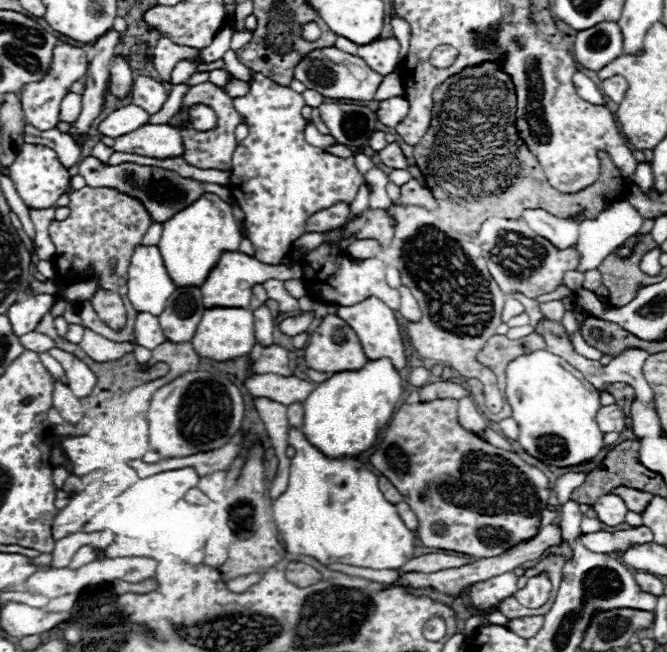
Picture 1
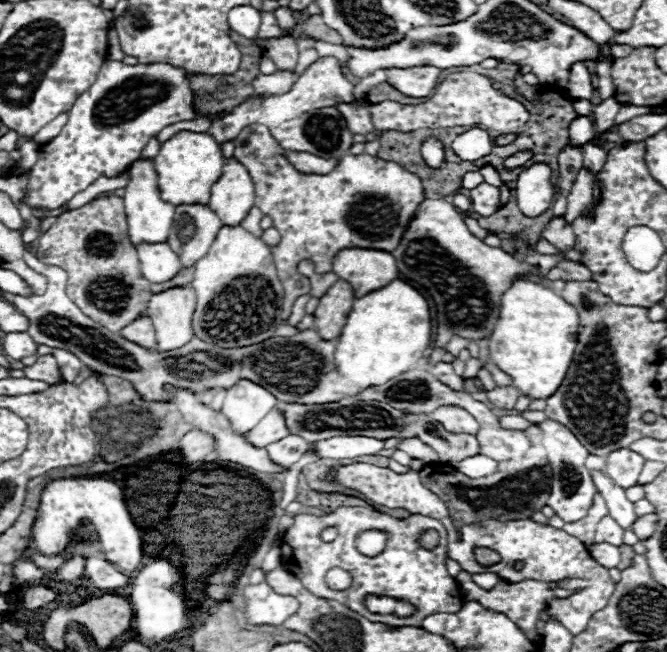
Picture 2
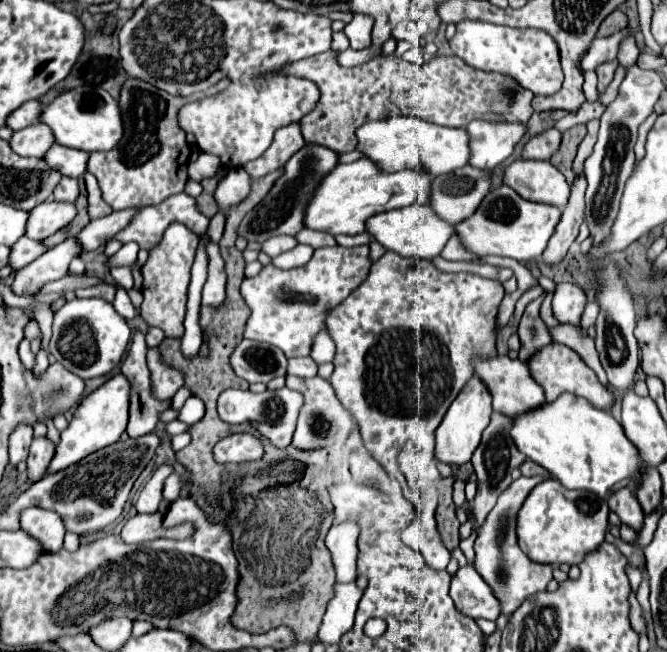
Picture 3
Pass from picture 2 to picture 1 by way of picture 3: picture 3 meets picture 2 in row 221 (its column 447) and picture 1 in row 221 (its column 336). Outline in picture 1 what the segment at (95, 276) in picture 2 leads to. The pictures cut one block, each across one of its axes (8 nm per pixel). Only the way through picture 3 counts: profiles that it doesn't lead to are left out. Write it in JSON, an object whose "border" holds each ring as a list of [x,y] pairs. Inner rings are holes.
{"border":[[[84,186],[76,192],[70,192],[70,216],[64,222],[52,222],[48,232],[50,238],[56,246],[56,256],[52,258],[56,276],[60,280],[60,288],[66,288],[70,284],[82,282],[82,280],[96,280],[100,288],[110,288],[120,294],[120,298],[126,302],[126,312],[128,312],[128,322],[122,332],[114,332],[112,328],[104,326],[104,322],[96,316],[92,310],[92,302],[86,300],[76,306],[82,318],[82,326],[90,328],[96,334],[102,334],[108,340],[114,342],[134,342],[134,320],[136,320],[136,310],[132,308],[128,296],[126,296],[126,280],[128,280],[128,264],[134,246],[142,242],[142,236],[152,224],[152,218],[144,204],[140,200],[134,200],[132,196],[126,196],[114,188],[90,188]],[[110,258],[118,260],[118,266],[112,268],[108,264]],[[88,268],[94,268],[94,274],[84,276]]]}

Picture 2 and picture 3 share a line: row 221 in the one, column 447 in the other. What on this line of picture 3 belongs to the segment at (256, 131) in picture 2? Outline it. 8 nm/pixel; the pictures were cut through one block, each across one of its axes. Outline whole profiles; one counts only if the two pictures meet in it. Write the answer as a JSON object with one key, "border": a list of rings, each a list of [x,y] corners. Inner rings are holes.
{"border":[[[386,252],[372,264],[368,278],[326,318],[326,328],[336,344],[330,384],[338,400],[358,422],[364,446],[400,482],[404,496],[410,500],[422,498],[438,478],[436,468],[430,466],[434,458],[434,432],[458,392],[474,374],[474,360],[496,356],[494,320],[502,296],[504,288],[496,280],[468,272],[448,274],[438,270],[430,260]]]}

